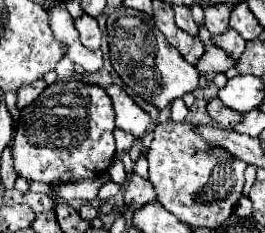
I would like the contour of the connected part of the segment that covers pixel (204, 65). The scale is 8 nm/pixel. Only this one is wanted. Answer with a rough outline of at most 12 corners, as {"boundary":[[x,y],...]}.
{"boundary":[[200,25],[198,37],[206,53],[196,63],[200,75],[226,73],[234,67],[222,49],[214,47],[210,33]]}

